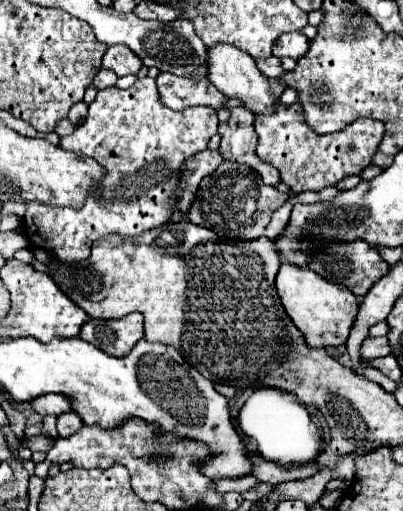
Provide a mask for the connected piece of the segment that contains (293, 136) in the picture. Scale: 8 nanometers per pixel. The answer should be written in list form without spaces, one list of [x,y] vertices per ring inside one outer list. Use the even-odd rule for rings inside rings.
[[[295,102],[291,108],[279,104],[271,116],[255,116],[255,130],[259,134],[257,156],[281,172],[281,182],[293,192],[317,192],[327,186],[335,186],[339,180],[359,174],[365,166],[369,166],[379,148],[385,126],[379,120],[361,118],[359,124],[351,124],[341,132],[317,136],[305,124],[301,106]]]

